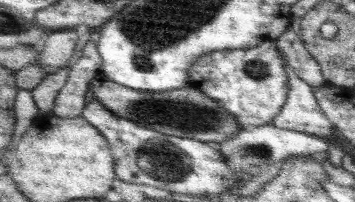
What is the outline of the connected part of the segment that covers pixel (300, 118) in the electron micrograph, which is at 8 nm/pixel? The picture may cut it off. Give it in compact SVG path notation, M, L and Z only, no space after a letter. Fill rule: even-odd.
M291 67L289 74L289 97L278 115L271 121L282 129L309 133L336 143L338 133L333 123L324 115L314 97L313 88L300 79Z

